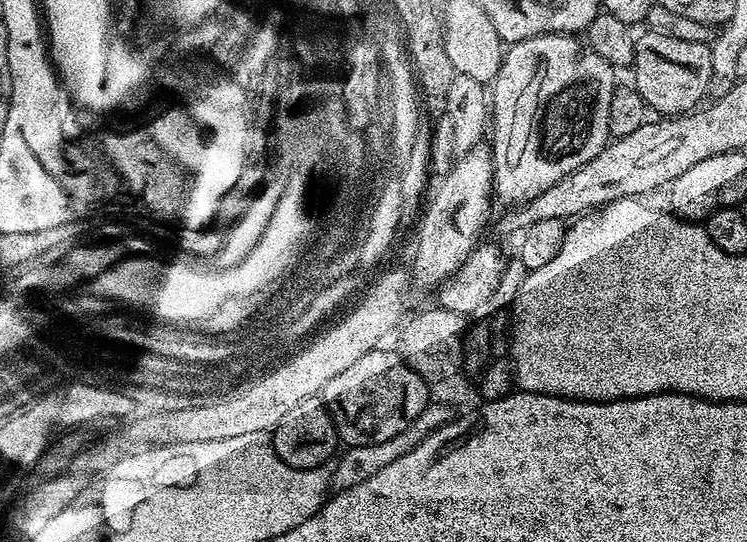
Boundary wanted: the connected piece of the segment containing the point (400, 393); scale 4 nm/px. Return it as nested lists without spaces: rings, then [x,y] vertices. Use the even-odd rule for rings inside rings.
[[[373,350],[362,355],[358,362],[352,363],[342,374],[326,382],[322,399],[330,418],[336,427],[337,437],[342,438],[347,447],[370,446],[371,443],[387,442],[396,434],[401,434],[426,409],[430,403],[428,396],[429,381],[424,380],[400,357],[399,353],[387,353],[386,350]]]

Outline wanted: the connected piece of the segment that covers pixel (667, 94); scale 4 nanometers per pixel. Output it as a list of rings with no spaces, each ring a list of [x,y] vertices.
[[[645,31],[645,36],[635,41],[635,52],[631,62],[631,71],[636,71],[634,87],[643,98],[645,105],[664,118],[687,114],[701,103],[700,99],[714,84],[711,47],[698,42],[684,42],[664,33]]]

